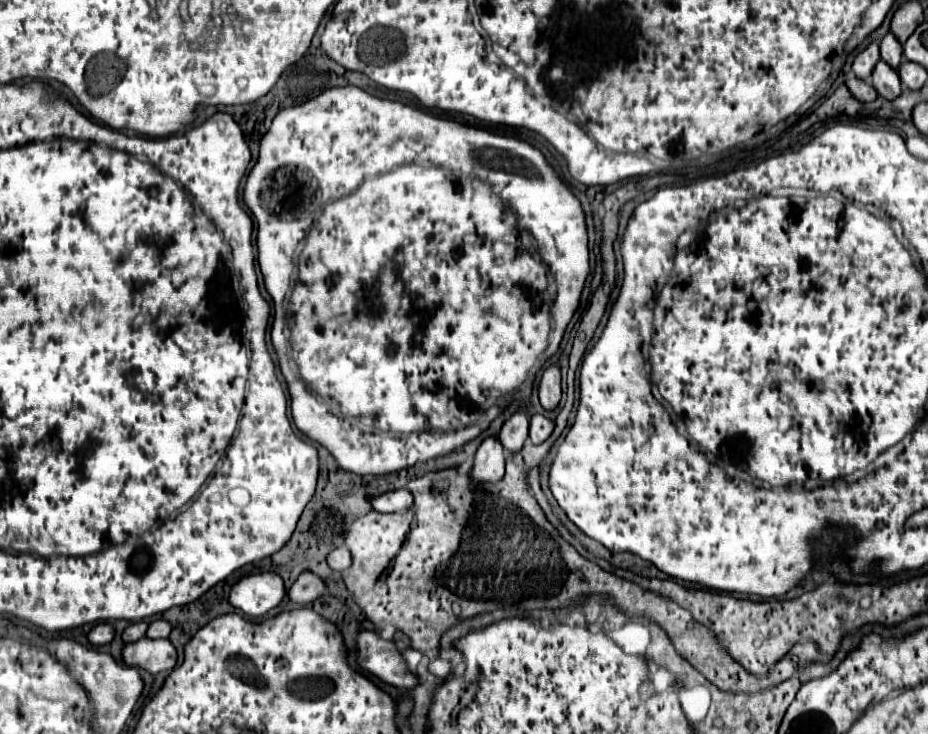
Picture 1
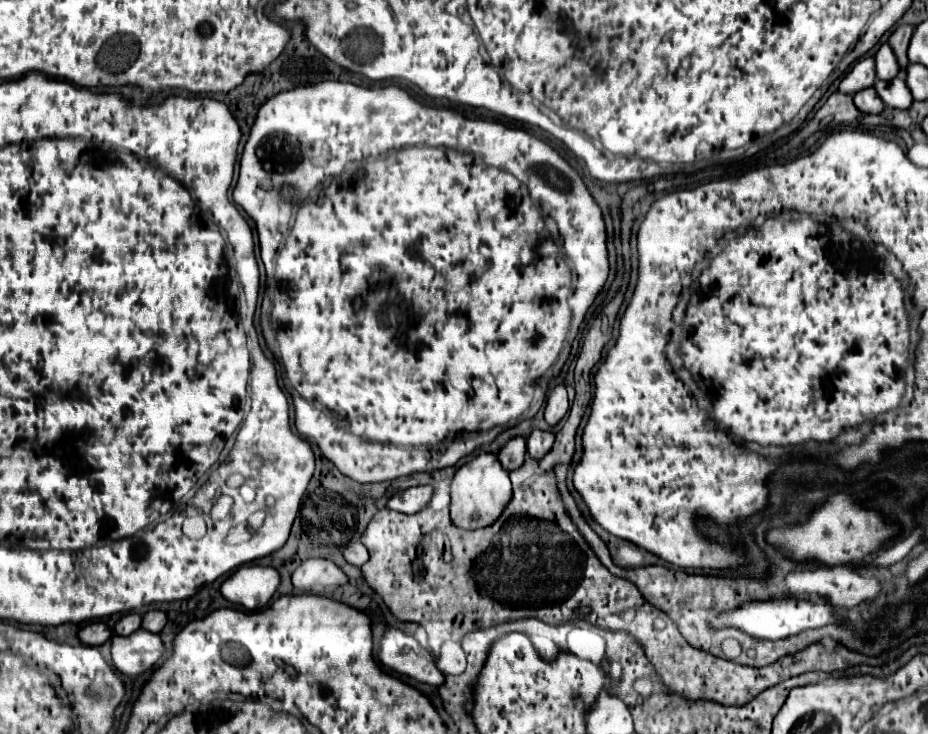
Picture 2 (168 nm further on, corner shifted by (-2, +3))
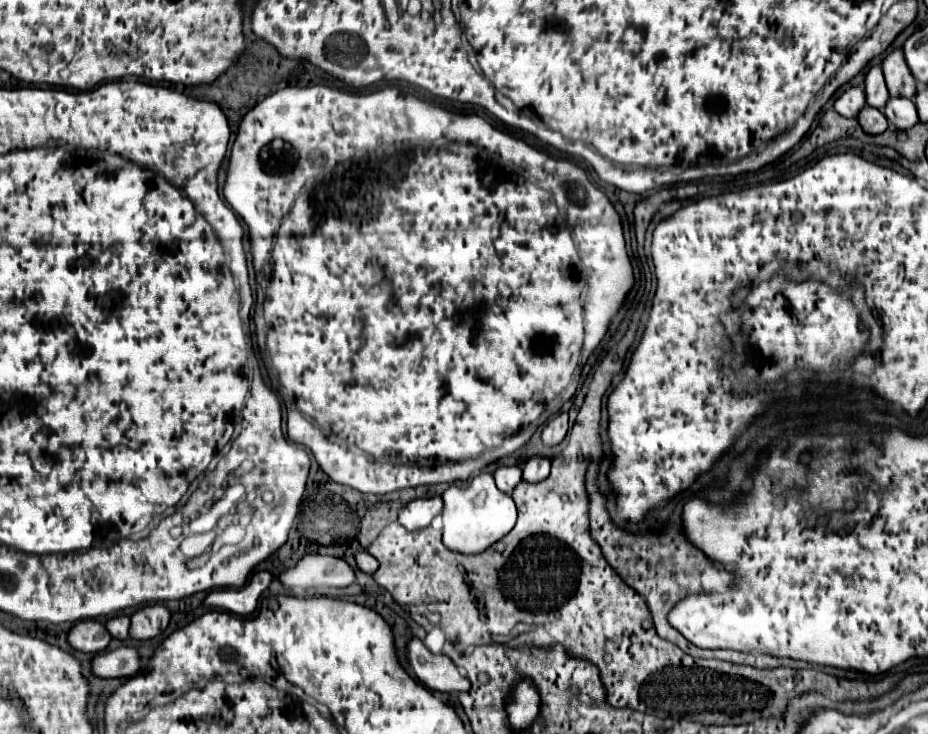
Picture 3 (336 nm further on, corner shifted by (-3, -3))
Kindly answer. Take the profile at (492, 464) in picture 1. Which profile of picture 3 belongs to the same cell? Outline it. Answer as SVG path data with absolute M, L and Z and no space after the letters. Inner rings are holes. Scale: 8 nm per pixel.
M481 472L467 480L467 486L449 486L443 492L443 544L457 552L481 552L501 540L517 520L517 506L513 498L495 486L493 474Z

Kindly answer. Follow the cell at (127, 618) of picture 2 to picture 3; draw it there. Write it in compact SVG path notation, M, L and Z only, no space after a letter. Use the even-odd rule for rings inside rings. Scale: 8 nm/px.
M117 616L117 618L111 618L105 622L109 634L117 640L127 640L129 638L129 616Z

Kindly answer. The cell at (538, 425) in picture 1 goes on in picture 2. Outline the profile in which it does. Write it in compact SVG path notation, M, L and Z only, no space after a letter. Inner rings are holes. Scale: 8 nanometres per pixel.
M534 430L526 442L528 446L528 456L534 460L544 458L544 454L550 452L554 444L554 434L552 432L542 432L542 430Z

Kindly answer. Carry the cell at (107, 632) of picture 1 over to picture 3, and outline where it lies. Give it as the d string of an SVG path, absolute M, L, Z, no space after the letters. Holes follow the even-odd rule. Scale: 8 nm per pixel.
M89 620L89 622L77 622L71 628L67 640L79 652L97 654L97 652L103 652L109 646L111 634L107 632L105 624L101 624L97 620Z

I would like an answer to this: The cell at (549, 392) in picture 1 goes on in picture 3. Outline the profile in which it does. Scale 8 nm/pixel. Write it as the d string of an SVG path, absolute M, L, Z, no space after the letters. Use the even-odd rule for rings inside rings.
M557 414L549 424L543 428L543 444L557 446L567 434L567 414Z

